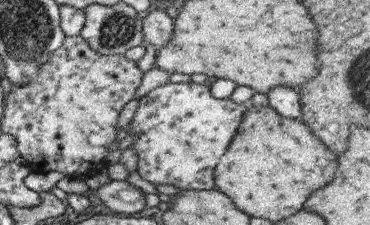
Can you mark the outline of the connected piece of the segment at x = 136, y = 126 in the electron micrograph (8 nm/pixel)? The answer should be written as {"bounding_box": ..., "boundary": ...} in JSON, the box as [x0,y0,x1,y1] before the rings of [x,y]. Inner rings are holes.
{"bounding_box":[127,83,249,190],"boundary":[[[170,83],[155,87],[138,99],[137,109],[129,123],[127,134],[133,133],[133,145],[129,147],[137,156],[136,171],[143,181],[149,184],[174,185],[180,190],[214,189],[214,167],[228,149],[231,137],[248,111],[249,104],[235,103],[230,98],[215,99],[209,87],[186,83]]]}

